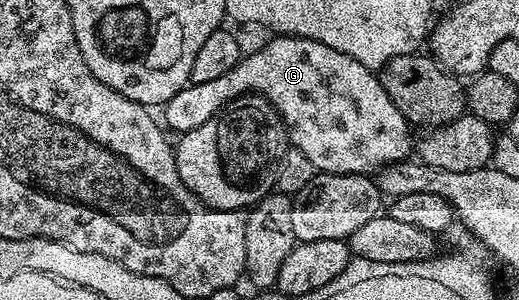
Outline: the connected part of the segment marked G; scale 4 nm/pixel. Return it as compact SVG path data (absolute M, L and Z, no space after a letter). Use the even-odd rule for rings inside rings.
M277 34L265 47L249 55L247 52L234 65L234 69L218 77L218 81L189 82L169 103L163 104L163 122L169 128L172 126L176 133L193 131L198 129L198 125L206 125L206 121L215 119L232 100L249 93L262 95L270 101L288 129L289 144L302 149L317 172L371 176L381 168L404 162L413 154L414 135L411 135L410 124L402 117L402 113L398 113L398 105L390 101L386 89L382 89L377 72L371 71L366 65L358 65L354 57L346 57L346 53L338 53L338 49L330 49L330 45L297 35Z

